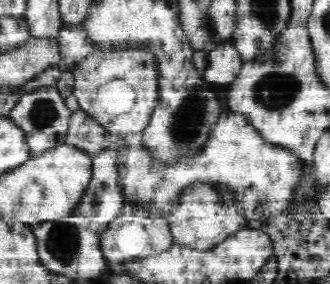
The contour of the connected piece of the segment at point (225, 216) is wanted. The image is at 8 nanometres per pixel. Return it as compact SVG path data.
M197 183L188 186L188 189L184 190L174 205L175 208L172 213L166 218L173 242L190 246L190 248L198 248L198 250L203 251L210 250L248 224L247 218L240 215L231 192L224 185Z

